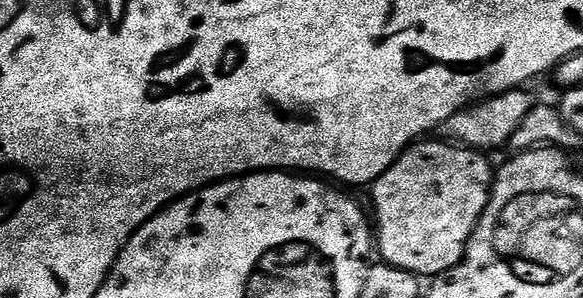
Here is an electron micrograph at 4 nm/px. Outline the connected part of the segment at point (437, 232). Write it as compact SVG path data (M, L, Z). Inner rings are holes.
M423 139L412 145L369 189L375 200L373 225L377 230L377 253L386 264L409 271L420 279L434 279L463 262L471 235L491 201L493 184L493 168L480 150L460 147L446 140L431 140Z

